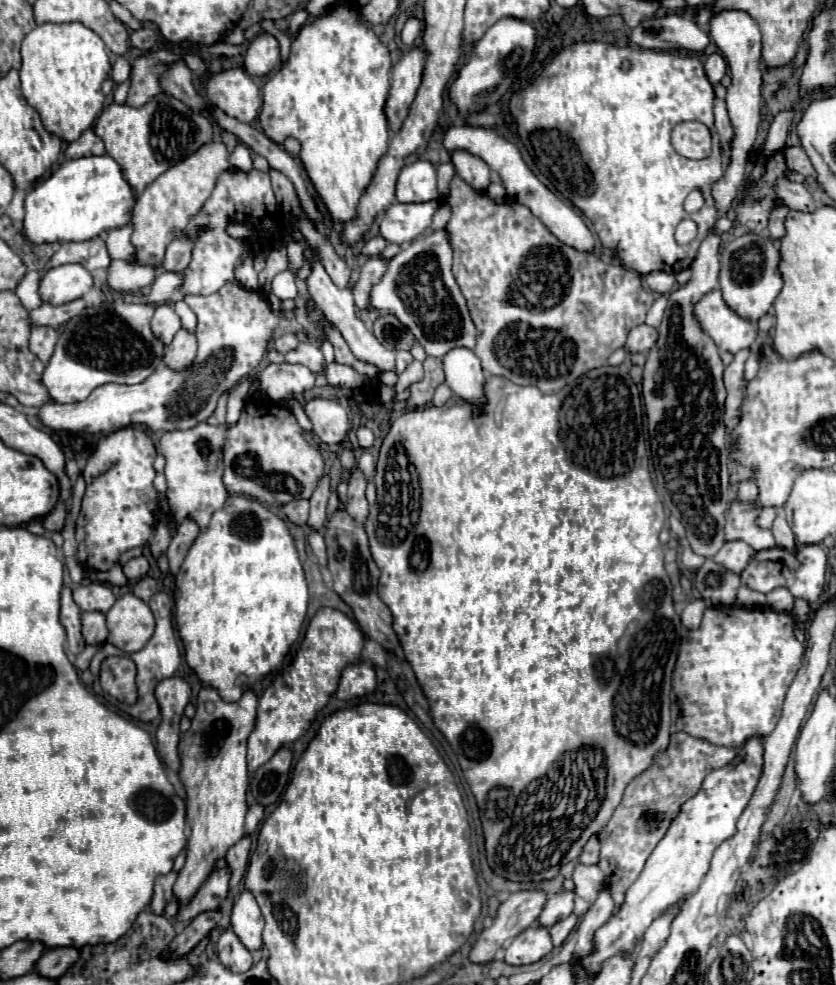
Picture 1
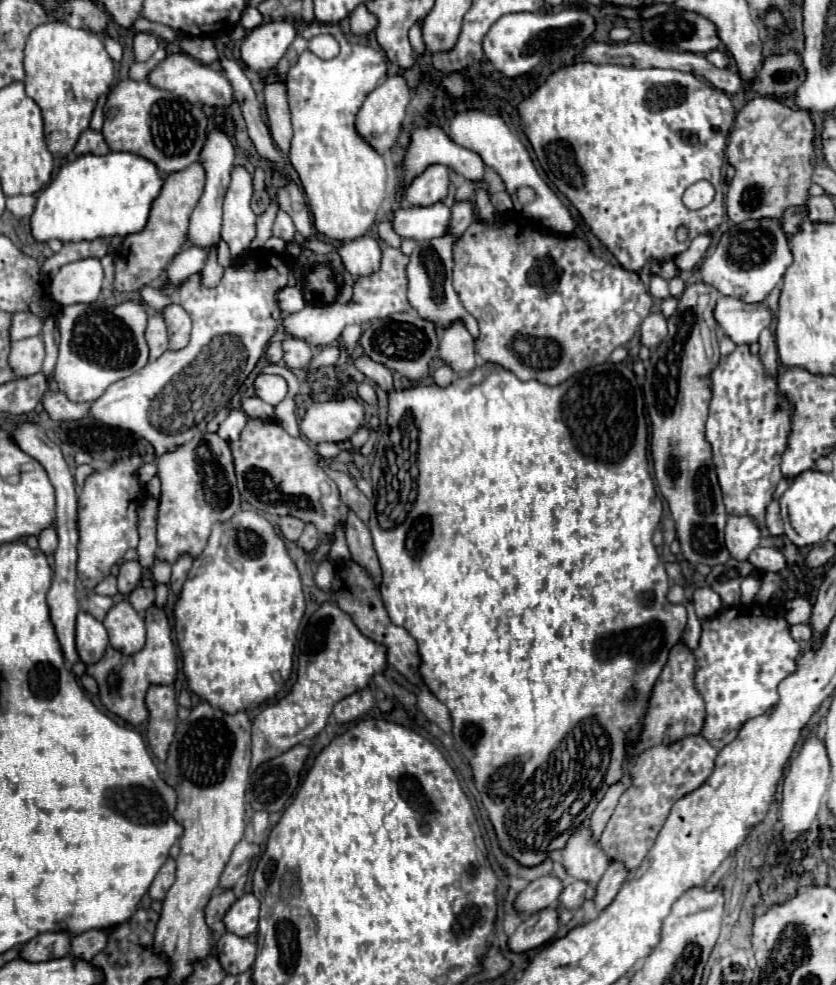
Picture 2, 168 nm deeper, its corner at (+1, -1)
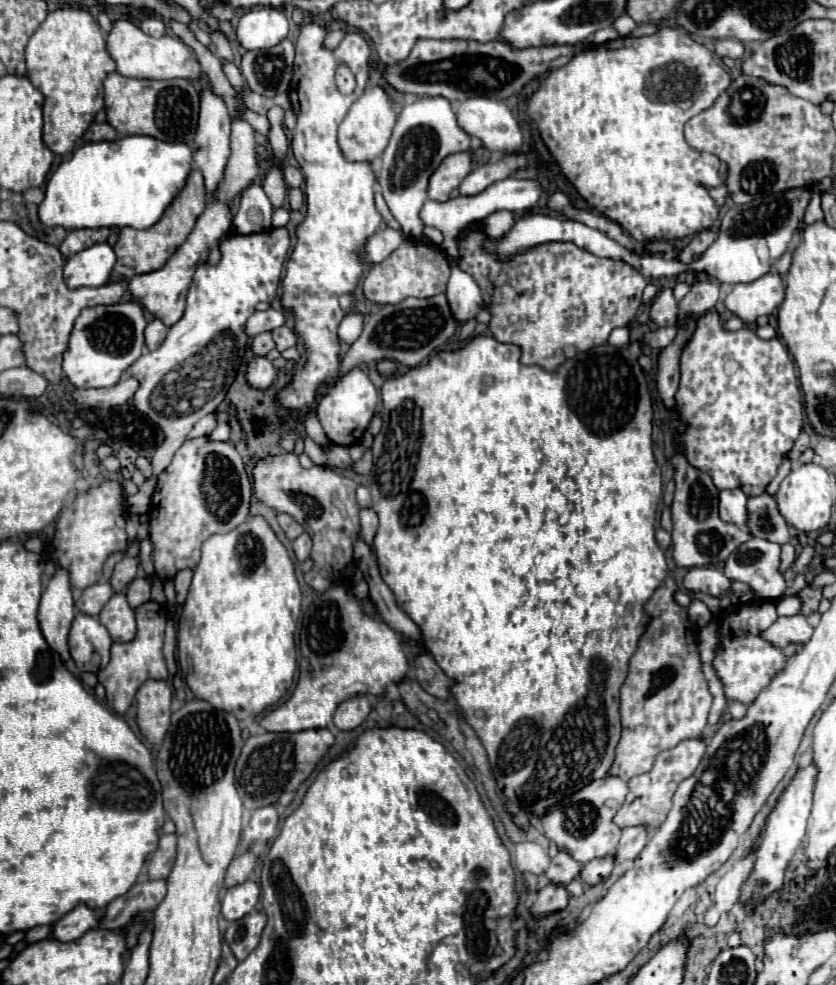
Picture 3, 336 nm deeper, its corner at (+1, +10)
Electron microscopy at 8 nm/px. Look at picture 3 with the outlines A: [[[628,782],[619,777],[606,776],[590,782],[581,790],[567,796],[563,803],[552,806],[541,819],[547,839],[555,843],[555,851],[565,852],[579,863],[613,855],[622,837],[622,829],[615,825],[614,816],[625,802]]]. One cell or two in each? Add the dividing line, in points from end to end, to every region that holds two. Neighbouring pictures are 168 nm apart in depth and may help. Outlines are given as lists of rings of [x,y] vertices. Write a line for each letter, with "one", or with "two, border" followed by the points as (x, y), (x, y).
A: one

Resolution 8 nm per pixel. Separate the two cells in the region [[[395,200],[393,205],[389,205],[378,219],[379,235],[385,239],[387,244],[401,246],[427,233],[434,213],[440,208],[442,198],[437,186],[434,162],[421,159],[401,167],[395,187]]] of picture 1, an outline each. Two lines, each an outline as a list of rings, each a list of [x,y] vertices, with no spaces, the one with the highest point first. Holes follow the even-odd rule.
[[[421,159],[401,167],[395,187],[395,200],[406,204],[442,201],[434,162]]]
[[[441,201],[427,203],[393,202],[378,219],[380,233],[387,244],[410,243],[413,239],[427,233],[434,213],[440,208]]]

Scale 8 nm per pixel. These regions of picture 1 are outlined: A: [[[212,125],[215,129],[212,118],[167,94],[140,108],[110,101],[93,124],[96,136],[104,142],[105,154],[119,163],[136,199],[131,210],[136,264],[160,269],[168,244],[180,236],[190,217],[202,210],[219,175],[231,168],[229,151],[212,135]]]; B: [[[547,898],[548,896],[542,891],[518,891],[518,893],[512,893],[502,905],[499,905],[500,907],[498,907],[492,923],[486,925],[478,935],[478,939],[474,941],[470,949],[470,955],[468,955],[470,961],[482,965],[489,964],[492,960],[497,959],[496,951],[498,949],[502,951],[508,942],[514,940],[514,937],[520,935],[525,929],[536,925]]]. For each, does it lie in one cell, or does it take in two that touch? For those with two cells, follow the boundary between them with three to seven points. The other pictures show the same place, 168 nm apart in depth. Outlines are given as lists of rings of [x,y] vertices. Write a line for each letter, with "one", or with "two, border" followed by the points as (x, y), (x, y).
A: two, border (214, 139), (202, 144), (170, 166), (150, 182), (135, 198)
B: one

